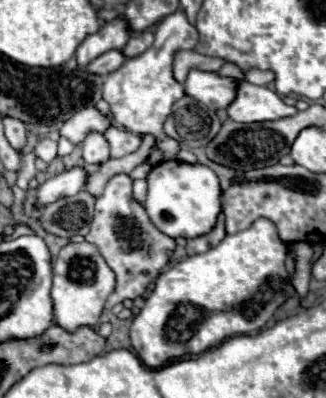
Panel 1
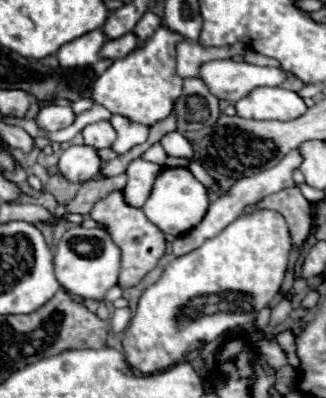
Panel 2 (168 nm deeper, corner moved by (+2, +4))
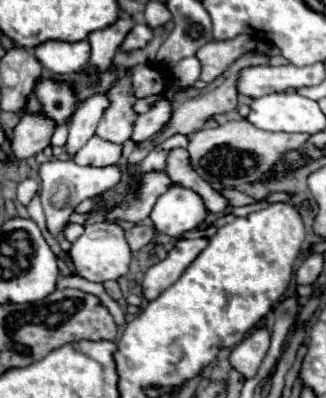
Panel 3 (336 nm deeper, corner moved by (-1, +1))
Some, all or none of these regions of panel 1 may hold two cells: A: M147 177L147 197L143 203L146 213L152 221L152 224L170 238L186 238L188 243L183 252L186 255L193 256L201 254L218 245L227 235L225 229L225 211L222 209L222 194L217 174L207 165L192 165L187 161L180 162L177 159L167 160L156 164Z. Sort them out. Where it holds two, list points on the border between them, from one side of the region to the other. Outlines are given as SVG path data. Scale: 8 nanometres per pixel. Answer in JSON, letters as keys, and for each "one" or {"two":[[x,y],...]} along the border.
{"A":{"two":[[223,210],[218,213],[214,225],[208,231],[187,239]]}}

